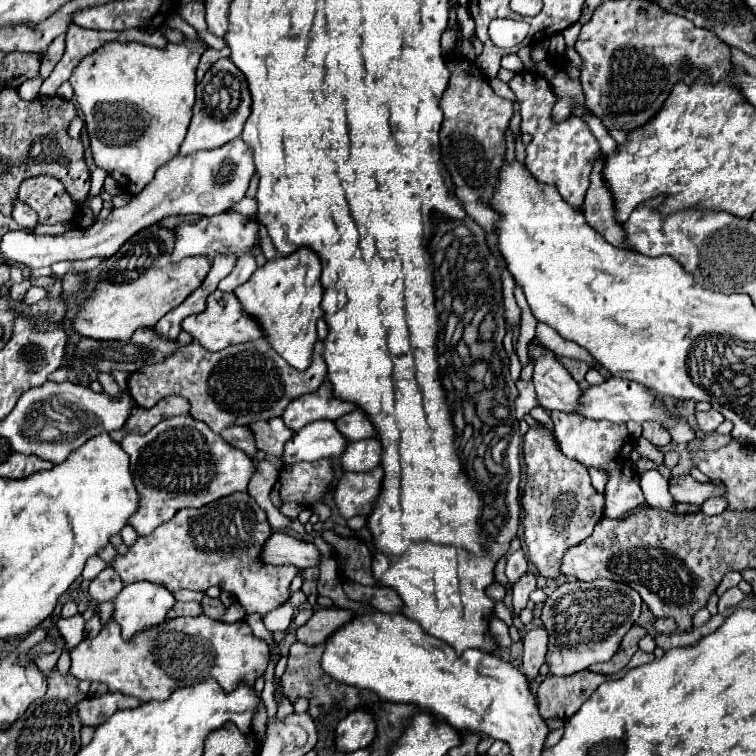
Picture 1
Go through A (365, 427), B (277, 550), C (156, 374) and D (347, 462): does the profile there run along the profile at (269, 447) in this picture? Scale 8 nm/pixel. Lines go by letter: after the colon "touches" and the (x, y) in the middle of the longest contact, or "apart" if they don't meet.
A: apart
B: apart
C: touches (264, 419)
D: apart

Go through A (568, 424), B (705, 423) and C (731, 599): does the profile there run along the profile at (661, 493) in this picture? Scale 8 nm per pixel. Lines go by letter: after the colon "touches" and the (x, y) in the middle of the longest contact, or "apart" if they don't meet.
A: touches (642, 491)
B: apart
C: apart

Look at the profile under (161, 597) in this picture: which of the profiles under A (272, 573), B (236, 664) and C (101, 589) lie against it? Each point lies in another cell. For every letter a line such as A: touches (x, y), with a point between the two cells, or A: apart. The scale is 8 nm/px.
A: touches (151, 582)
B: touches (136, 634)
C: touches (119, 593)

